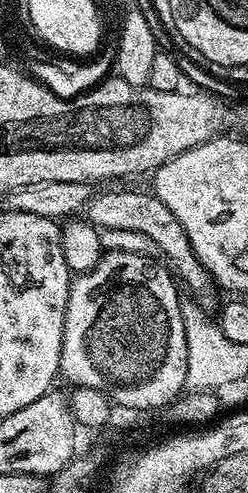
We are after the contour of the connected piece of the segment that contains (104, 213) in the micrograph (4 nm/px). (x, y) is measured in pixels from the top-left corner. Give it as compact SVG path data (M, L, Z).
M150 190L147 191L103 191L92 194L91 202L85 207L85 219L92 227L108 231L109 229L130 229L137 233L145 233L157 245L160 256L169 259L170 268L182 283L188 287L190 294L203 297L213 287L211 275L201 265L197 253L193 253L193 245L189 245L189 237L185 237L185 229L181 229L181 221L169 213L168 207Z

